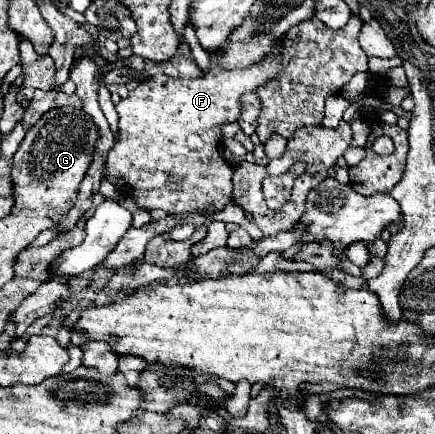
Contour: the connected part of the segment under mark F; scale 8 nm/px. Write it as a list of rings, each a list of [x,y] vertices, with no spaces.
[[[274,44],[274,52],[256,64],[254,68],[244,70],[222,70],[212,68],[204,74],[204,78],[196,80],[176,80],[168,76],[156,76],[154,80],[138,84],[128,98],[122,98],[116,104],[118,120],[118,138],[108,152],[104,178],[112,184],[122,178],[128,196],[144,210],[160,208],[168,214],[182,214],[182,212],[202,212],[202,214],[216,214],[226,204],[232,204],[232,166],[222,156],[222,124],[236,122],[240,116],[240,94],[248,90],[258,90],[270,76],[276,76],[282,66],[278,64],[278,56],[282,54],[282,46]]]

